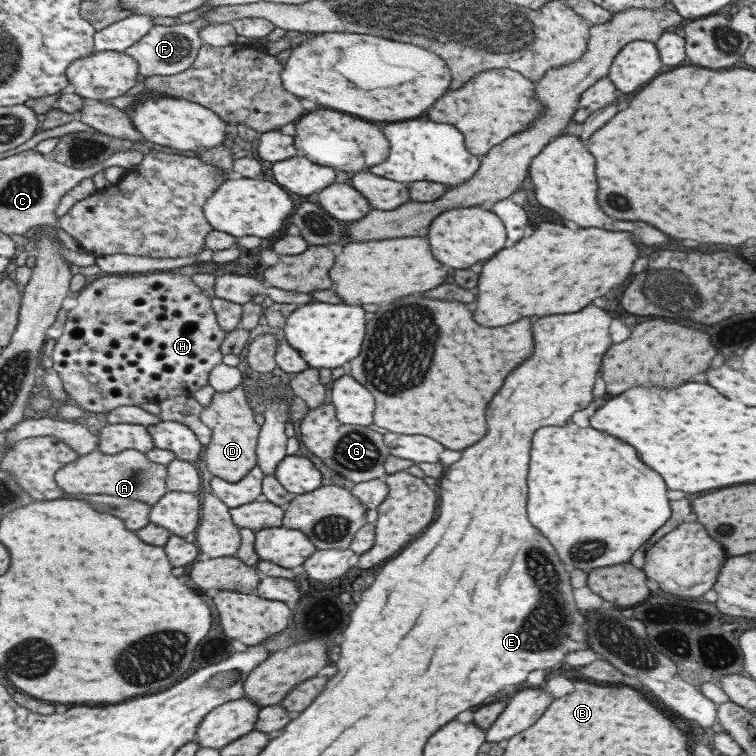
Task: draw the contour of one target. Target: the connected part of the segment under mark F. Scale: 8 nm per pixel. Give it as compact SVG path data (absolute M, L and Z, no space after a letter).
M199 17L195 22L180 23L173 26L153 25L147 34L143 35L131 46L125 48L124 53L136 60L138 74L144 78L151 76L169 76L179 74L191 66L199 48L203 45L197 29L203 27L205 20Z

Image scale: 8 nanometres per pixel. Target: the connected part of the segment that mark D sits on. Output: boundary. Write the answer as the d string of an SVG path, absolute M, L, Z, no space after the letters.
M242 382L229 392L215 392L208 406L199 414L199 420L211 431L209 444L204 447L205 466L217 478L225 482L239 482L256 464L255 445L260 426L253 421L253 413L247 406Z

